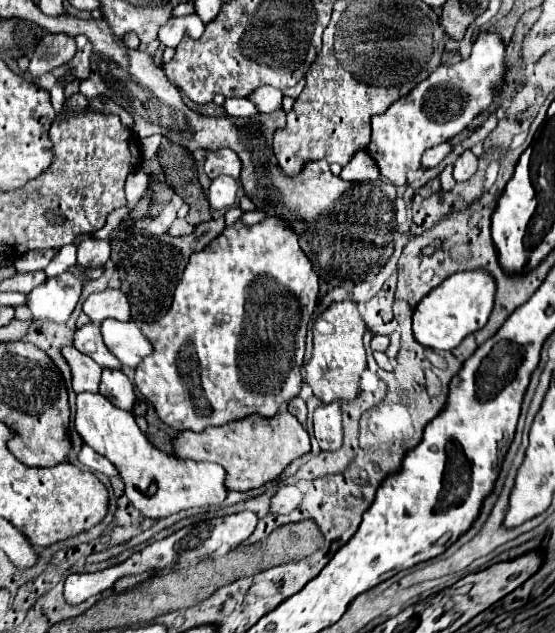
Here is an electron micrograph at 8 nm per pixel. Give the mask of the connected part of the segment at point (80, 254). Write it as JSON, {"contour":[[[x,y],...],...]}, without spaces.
{"contour":[[[85,238],[77,248],[77,264],[83,268],[99,268],[109,260],[111,246],[107,240]]]}

